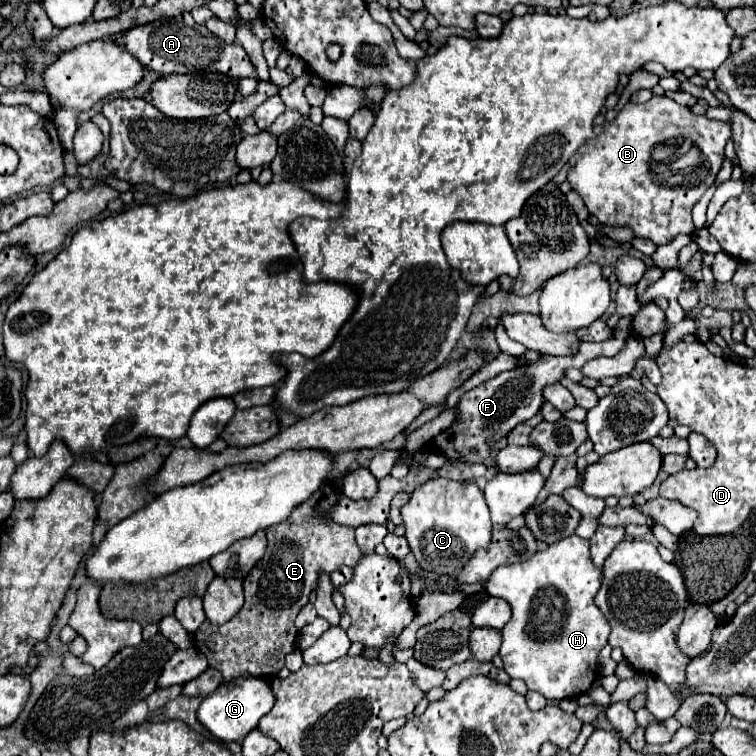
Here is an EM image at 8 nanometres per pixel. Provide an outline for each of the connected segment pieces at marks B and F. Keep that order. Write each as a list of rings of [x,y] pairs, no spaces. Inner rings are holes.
[[[652,96],[652,100],[644,102],[644,104],[632,104],[628,102],[620,114],[614,118],[614,122],[604,122],[602,126],[596,126],[594,128],[596,132],[596,138],[586,142],[580,152],[578,152],[578,158],[574,162],[574,166],[570,168],[568,172],[568,182],[572,184],[572,188],[582,196],[588,212],[592,216],[596,216],[600,220],[600,224],[608,224],[608,226],[626,226],[634,230],[636,236],[642,236],[642,238],[650,238],[652,242],[656,242],[658,246],[660,244],[668,244],[670,240],[674,240],[678,234],[692,234],[696,228],[694,228],[694,222],[692,222],[692,208],[694,204],[700,200],[700,196],[714,184],[714,178],[716,174],[720,172],[722,168],[722,162],[724,162],[724,146],[728,144],[730,140],[730,124],[728,122],[720,122],[720,120],[710,120],[706,116],[696,116],[690,108],[686,106],[680,106],[676,104],[672,98],[668,96]]]
[[[634,316],[620,318],[618,326],[614,328],[612,336],[604,342],[580,342],[578,352],[568,356],[540,356],[534,364],[520,364],[512,370],[506,370],[498,374],[496,378],[472,388],[466,392],[458,402],[458,418],[454,424],[438,434],[434,438],[434,444],[450,458],[450,460],[462,460],[462,462],[484,462],[488,456],[488,448],[502,436],[506,436],[516,424],[536,416],[544,404],[544,388],[550,384],[560,382],[566,376],[568,368],[582,368],[588,360],[598,356],[614,356],[622,350],[628,338],[634,336],[632,332]],[[476,448],[478,454],[470,454],[470,450]]]

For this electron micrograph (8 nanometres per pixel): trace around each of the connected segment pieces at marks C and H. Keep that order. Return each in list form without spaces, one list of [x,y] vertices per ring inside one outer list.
[[[432,478],[418,486],[408,504],[402,508],[406,540],[416,562],[426,572],[456,576],[478,548],[490,544],[492,522],[482,490],[476,482],[454,482],[448,478]]]
[[[576,534],[536,552],[524,562],[500,566],[492,572],[486,592],[490,596],[504,598],[512,606],[512,618],[502,628],[504,640],[500,648],[504,670],[512,678],[524,680],[528,690],[540,692],[546,700],[556,702],[564,698],[576,698],[592,688],[592,684],[598,680],[598,654],[608,644],[610,634],[604,614],[594,604],[594,596],[602,586],[602,578],[602,570],[596,568],[590,558],[588,540]]]

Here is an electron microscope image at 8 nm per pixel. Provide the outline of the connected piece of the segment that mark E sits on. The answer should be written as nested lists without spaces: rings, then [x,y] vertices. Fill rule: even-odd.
[[[324,482],[310,500],[302,502],[292,510],[292,514],[278,526],[272,526],[266,530],[268,536],[268,548],[264,556],[256,562],[256,566],[250,570],[250,574],[244,578],[244,606],[242,610],[228,620],[222,626],[214,626],[208,620],[194,632],[194,648],[200,650],[208,658],[208,666],[222,672],[224,682],[234,680],[240,674],[250,674],[258,678],[274,678],[284,668],[284,658],[292,650],[296,650],[298,640],[298,628],[294,626],[294,620],[300,612],[300,608],[308,602],[308,594],[316,588],[318,570],[334,572],[340,566],[354,566],[362,552],[354,540],[354,528],[344,526],[328,518],[324,512],[332,510],[340,502],[340,488],[336,482]]]

